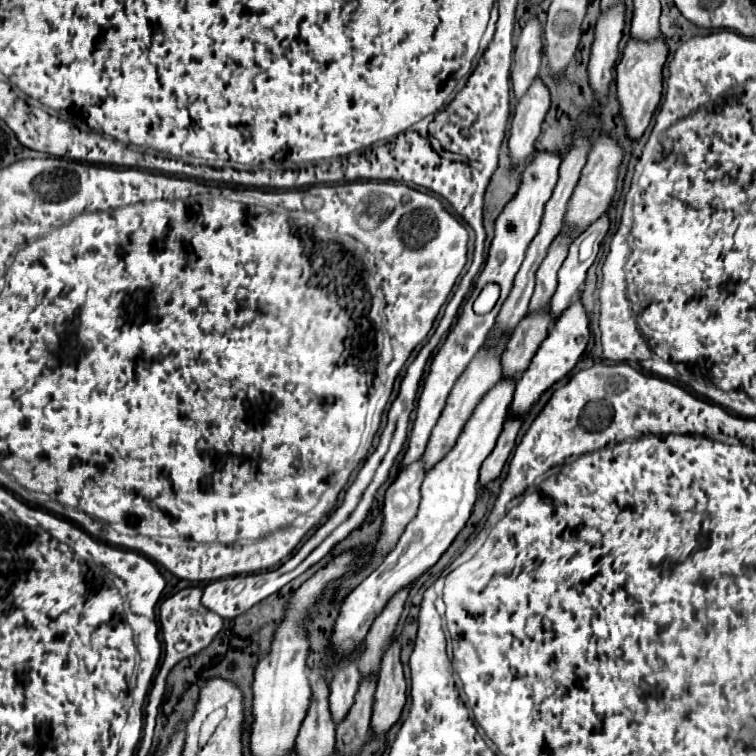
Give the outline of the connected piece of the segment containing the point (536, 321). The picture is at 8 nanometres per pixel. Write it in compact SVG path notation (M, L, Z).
M545 308L541 314L525 316L519 322L519 326L515 328L513 336L505 346L505 352L501 354L501 368L503 368L501 378L517 380L527 370L539 344L547 338L549 328L551 328L549 308Z

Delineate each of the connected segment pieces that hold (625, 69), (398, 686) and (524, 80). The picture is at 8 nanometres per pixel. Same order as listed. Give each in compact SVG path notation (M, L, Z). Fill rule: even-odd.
M663 38L655 42L631 40L617 66L617 100L621 104L621 118L625 122L625 134L631 142L637 142L643 136L661 100L661 90L663 90L661 70L663 70L665 58L667 58L667 46Z
M393 642L381 664L371 718L373 734L387 734L397 724L405 706L405 678L399 662L399 648L401 646Z
M533 16L523 26L517 48L513 52L513 68L511 68L511 88L515 100L527 92L531 82L537 78L539 64L541 64L541 24Z

